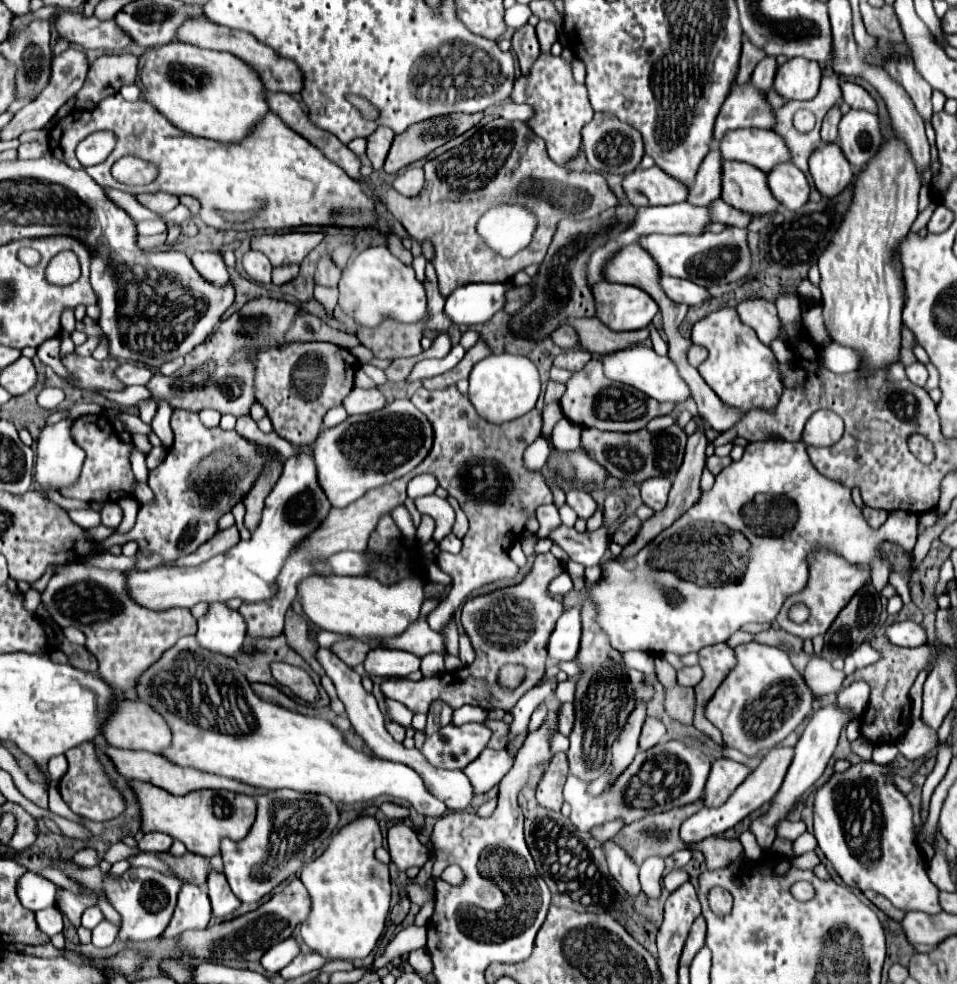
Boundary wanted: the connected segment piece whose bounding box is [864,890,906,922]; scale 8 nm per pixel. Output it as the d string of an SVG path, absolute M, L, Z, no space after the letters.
M867 890L864 892L864 895L889 918L896 920L896 922L900 922L902 916L906 914L905 911L895 908L887 898L880 894Z

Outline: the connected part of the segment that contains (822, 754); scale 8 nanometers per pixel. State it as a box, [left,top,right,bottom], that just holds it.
[748,704,852,850]

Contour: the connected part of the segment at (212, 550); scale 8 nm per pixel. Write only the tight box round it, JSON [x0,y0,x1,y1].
[166,526,240,566]

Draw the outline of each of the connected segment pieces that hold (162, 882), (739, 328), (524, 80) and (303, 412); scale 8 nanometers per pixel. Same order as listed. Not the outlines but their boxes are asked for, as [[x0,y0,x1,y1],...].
[[52,860,182,942],[692,308,784,414],[510,54,594,166],[234,342,360,446]]

